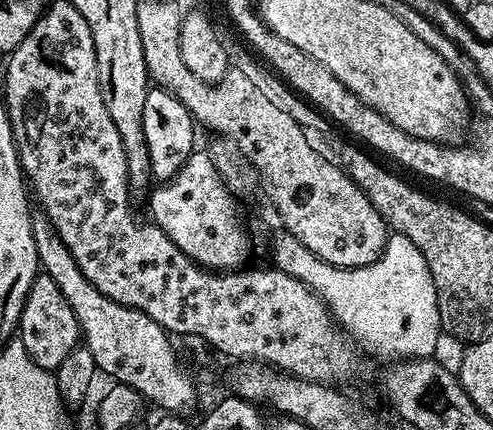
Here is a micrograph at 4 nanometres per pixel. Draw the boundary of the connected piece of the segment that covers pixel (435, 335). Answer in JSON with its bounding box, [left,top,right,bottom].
[300,234,444,362]

